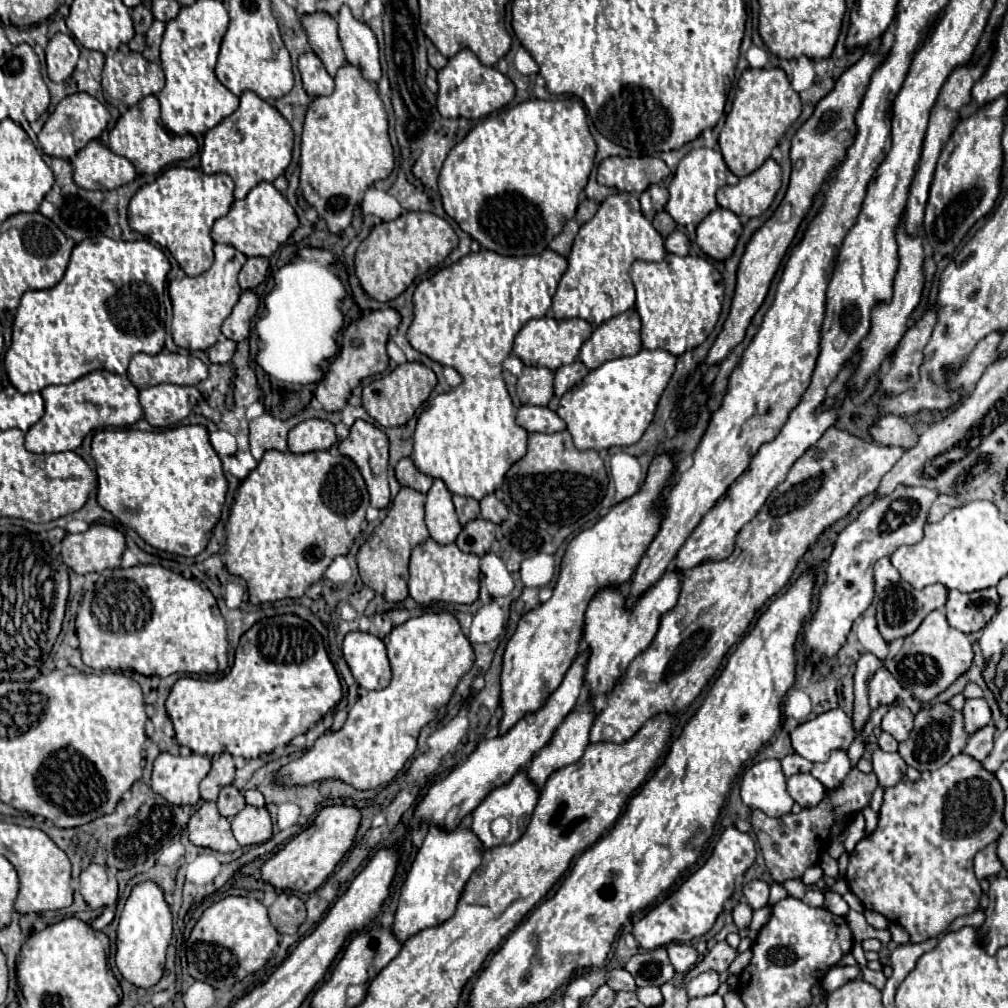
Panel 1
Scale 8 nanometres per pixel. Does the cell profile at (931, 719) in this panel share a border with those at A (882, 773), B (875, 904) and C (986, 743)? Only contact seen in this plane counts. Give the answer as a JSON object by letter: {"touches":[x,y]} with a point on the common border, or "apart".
{"A":{"touches":[902,759]},"B":{"touches":[944,764]},"C":{"touches":[966,743]}}

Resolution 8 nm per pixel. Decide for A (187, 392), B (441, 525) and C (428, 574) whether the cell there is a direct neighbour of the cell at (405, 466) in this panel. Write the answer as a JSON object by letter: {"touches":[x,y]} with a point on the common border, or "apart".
{"A":"apart","B":{"touches":[430,486]},"C":"apart"}

